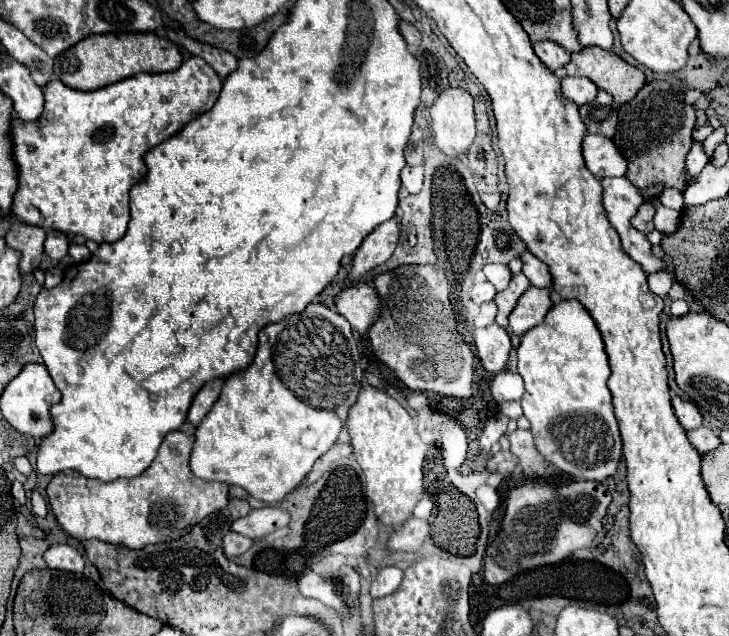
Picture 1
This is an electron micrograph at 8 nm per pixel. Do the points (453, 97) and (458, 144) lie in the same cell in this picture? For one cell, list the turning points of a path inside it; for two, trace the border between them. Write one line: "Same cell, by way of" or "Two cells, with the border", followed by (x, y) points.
Same cell, by way of (461, 120)

